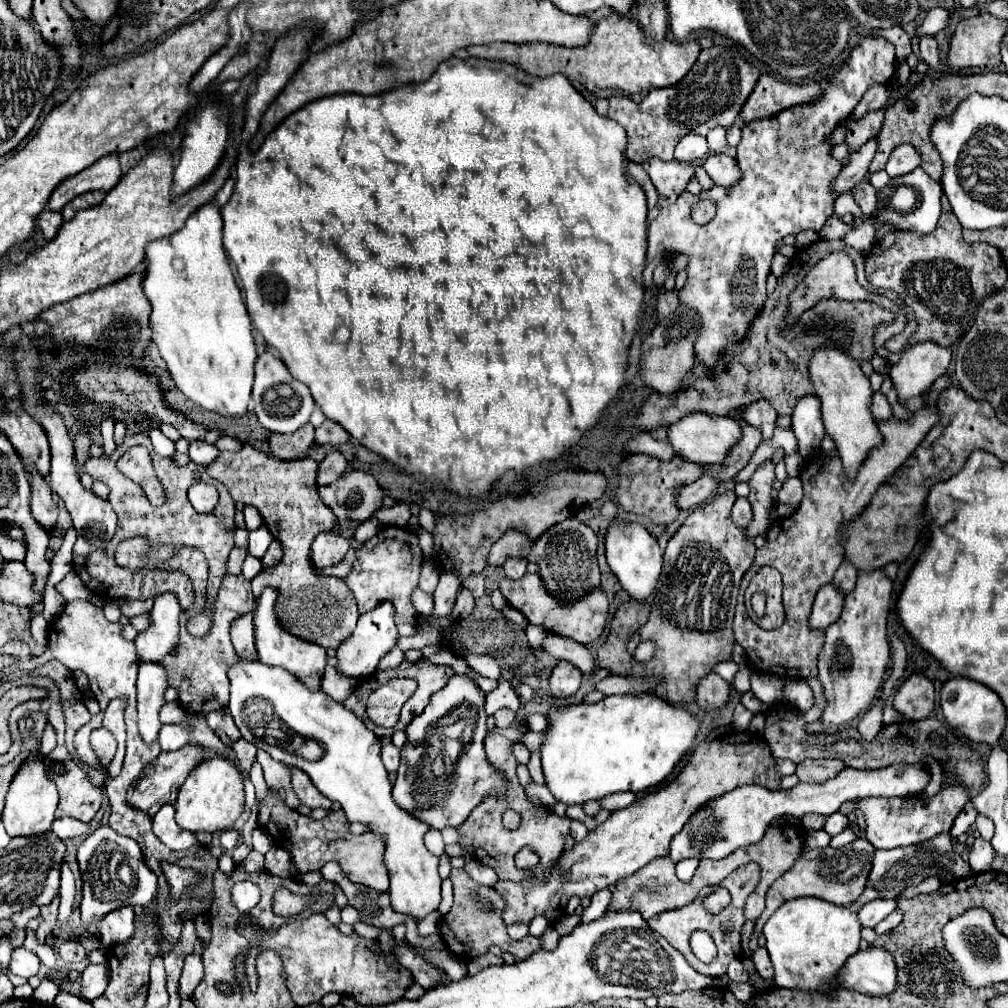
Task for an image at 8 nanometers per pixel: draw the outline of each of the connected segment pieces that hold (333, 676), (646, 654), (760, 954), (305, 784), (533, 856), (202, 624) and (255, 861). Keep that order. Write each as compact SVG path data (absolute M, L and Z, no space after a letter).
M327 666L325 676L323 676L323 684L321 684L321 690L325 694L329 694L335 702L345 702L345 698L353 692L353 688L355 688L353 678L339 676L339 672L333 666Z
M652 641L642 642L636 648L633 660L637 660L638 662L646 662L653 658L655 649L656 645L654 642Z
M757 948L757 952L751 956L753 962L755 962L755 968L757 972L763 976L763 978L773 978L773 964L769 960L769 954L765 948Z
M291 768L291 772L293 772L293 778L291 778L293 790L295 790L295 794L299 796L301 804L309 806L311 810L315 810L315 808L331 810L331 800L329 800L327 796L323 796L323 794L315 788L315 784L311 782L311 778L309 778L303 770Z
M528 847L521 849L515 856L515 864L519 869L532 869L539 863L539 861L539 854L533 852L533 850Z
M199 614L199 616L195 616L195 618L189 622L189 626L187 626L187 630L189 630L191 634L195 634L195 636L205 634L209 628L211 628L211 620L209 620L207 614Z
M251 852L243 862L241 862L241 866L247 870L247 872L261 872L265 866L263 866L263 854L259 854L259 852Z

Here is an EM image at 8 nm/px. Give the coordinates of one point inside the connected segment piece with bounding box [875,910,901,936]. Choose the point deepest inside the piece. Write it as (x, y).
(890, 922)

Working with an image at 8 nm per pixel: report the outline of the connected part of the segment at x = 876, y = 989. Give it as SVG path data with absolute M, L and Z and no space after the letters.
M867 948L853 954L837 972L837 988L855 990L869 996L885 996L895 988L895 964L883 948Z

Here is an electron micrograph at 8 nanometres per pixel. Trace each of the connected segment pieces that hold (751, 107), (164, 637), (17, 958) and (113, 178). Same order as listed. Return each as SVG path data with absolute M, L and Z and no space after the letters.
M763 74L751 92L747 104L743 106L743 112L739 116L741 122L751 122L759 118L775 116L787 108L793 108L797 104L811 104L817 102L821 96L821 86L817 82L793 86L785 84L769 74Z
M165 592L155 596L151 626L135 638L139 660L159 662L179 644L179 614L181 608L175 594Z
M19 946L19 948L13 950L13 958L11 958L11 962L9 962L9 968L11 968L17 976L31 978L31 976L35 976L37 970L39 970L39 958L37 958L33 952L29 952L29 950L25 950L23 946Z
M117 154L103 156L93 166L81 170L79 174L65 180L65 184L59 184L59 190L51 194L49 210L61 212L65 204L69 204L73 198L85 194L85 192L109 192L121 178L121 166Z

